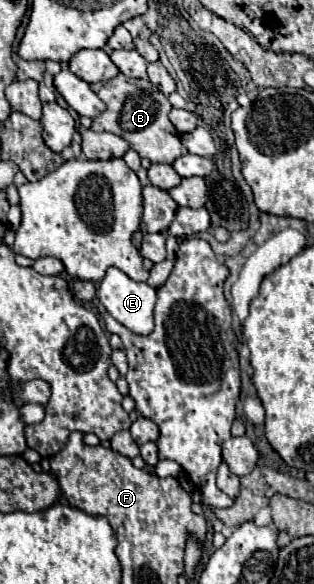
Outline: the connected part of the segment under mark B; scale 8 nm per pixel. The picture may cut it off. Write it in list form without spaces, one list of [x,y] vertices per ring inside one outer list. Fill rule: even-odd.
[[[117,75],[105,83],[93,83],[91,89],[105,101],[107,109],[99,117],[93,119],[91,131],[109,131],[125,141],[139,153],[139,157],[149,159],[151,163],[173,163],[177,157],[185,155],[187,149],[179,141],[179,133],[169,121],[171,103],[167,97],[157,91],[145,79],[131,79],[125,75]]]

